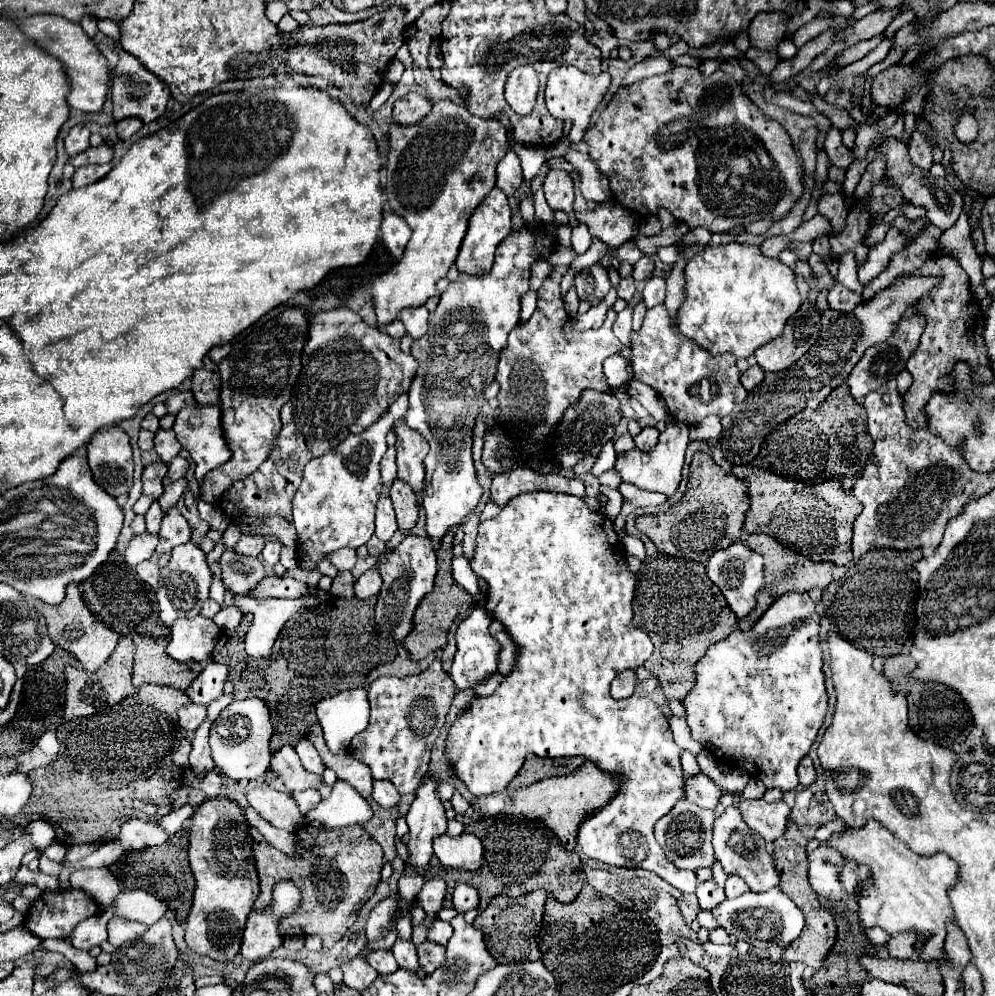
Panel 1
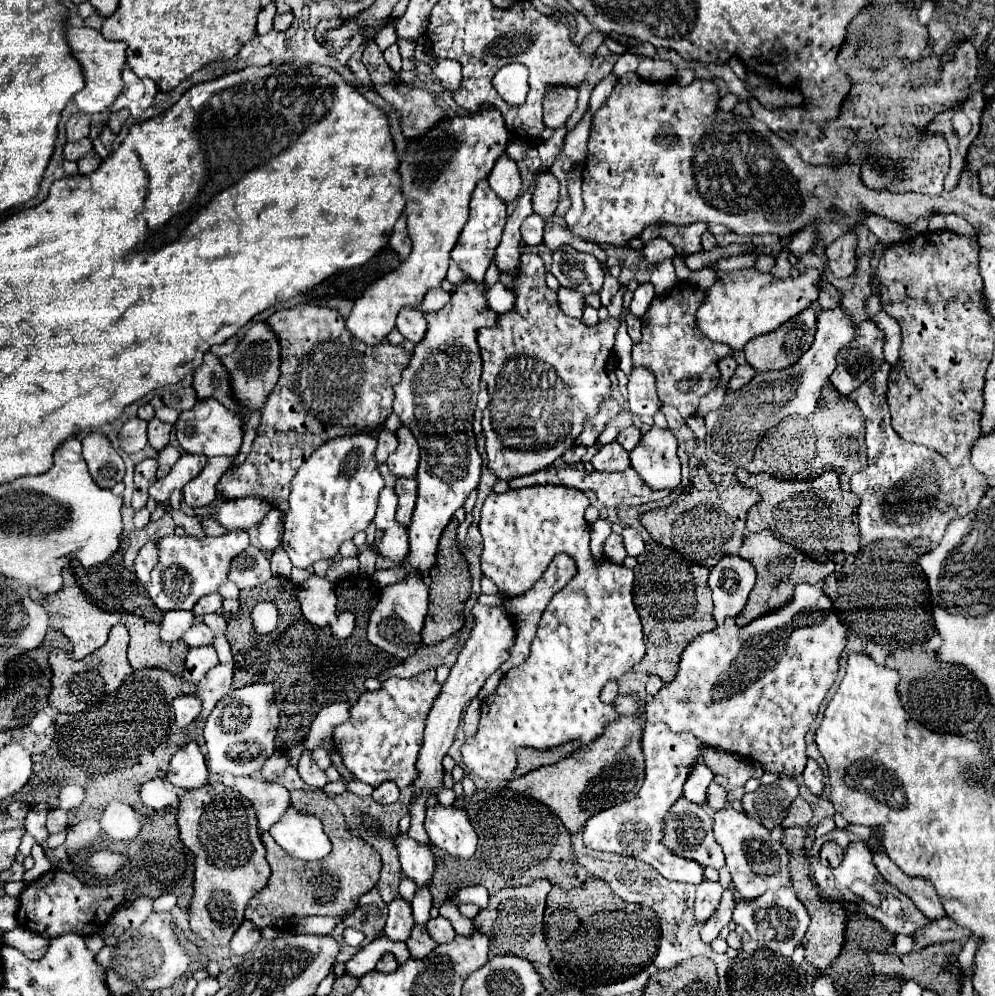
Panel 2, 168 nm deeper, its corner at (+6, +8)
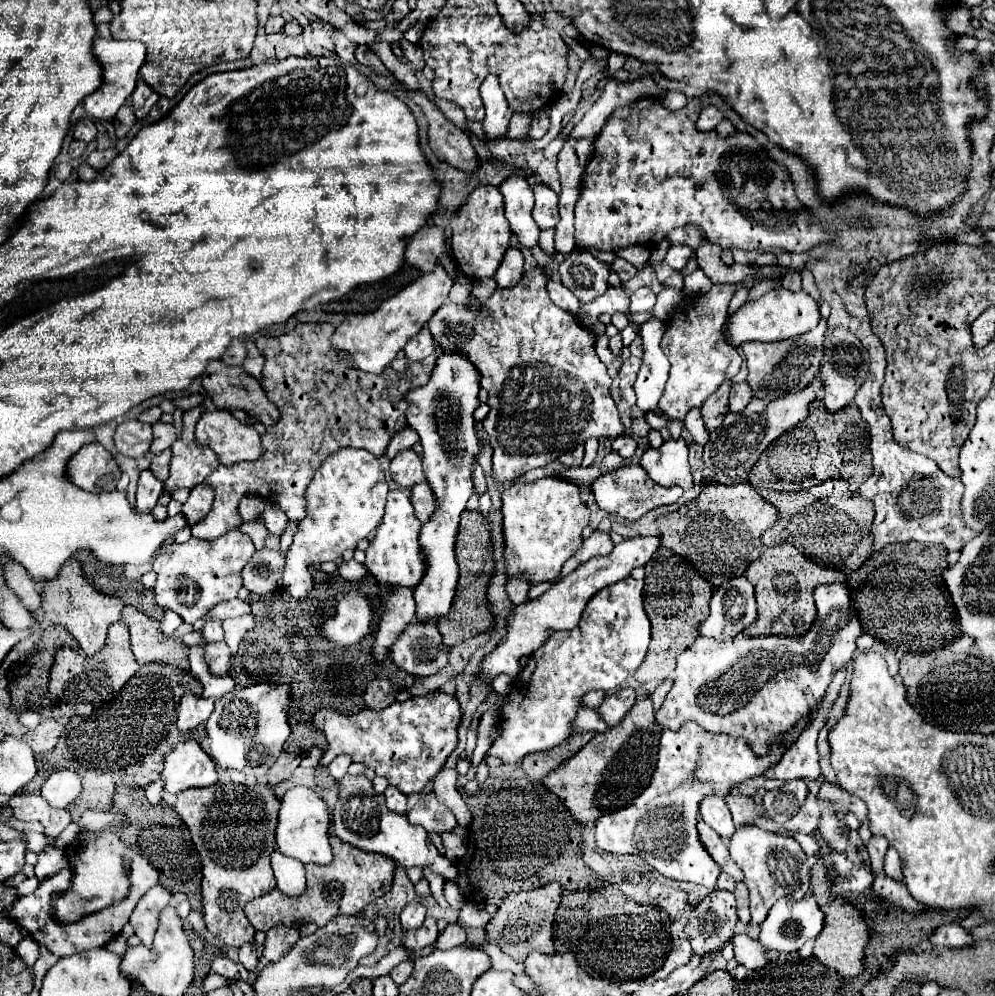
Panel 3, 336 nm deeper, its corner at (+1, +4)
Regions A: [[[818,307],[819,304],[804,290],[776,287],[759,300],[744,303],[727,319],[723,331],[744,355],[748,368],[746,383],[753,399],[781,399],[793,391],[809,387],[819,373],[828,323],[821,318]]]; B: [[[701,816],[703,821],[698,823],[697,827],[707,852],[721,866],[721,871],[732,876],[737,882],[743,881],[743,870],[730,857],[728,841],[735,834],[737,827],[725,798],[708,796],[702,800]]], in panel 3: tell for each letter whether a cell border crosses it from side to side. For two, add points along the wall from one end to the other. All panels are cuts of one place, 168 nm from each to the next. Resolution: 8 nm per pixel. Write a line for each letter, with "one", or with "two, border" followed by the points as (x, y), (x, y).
A: two, border (821, 318), (813, 328), (795, 337), (766, 342), (758, 340), (744, 341), (737, 347)
B: two, border (703, 821), (715, 831), (727, 842)

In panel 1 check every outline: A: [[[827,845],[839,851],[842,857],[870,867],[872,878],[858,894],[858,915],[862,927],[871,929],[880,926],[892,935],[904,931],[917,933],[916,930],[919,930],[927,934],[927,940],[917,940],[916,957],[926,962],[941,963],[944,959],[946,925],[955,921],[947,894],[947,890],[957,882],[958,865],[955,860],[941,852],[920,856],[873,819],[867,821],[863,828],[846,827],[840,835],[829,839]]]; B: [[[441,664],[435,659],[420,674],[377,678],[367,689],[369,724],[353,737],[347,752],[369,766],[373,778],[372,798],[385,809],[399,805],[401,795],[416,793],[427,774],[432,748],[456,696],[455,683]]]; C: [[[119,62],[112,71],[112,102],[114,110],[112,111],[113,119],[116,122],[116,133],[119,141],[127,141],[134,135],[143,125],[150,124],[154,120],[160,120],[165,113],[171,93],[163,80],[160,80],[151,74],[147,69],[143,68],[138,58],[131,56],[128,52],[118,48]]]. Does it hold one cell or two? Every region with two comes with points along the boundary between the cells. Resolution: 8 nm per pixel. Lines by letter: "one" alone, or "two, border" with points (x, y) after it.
A: one
B: two, border (373, 781), (375, 779), (387, 779), (393, 784), (400, 795)
C: two, border (117, 121), (134, 116), (138, 117), (143, 124)

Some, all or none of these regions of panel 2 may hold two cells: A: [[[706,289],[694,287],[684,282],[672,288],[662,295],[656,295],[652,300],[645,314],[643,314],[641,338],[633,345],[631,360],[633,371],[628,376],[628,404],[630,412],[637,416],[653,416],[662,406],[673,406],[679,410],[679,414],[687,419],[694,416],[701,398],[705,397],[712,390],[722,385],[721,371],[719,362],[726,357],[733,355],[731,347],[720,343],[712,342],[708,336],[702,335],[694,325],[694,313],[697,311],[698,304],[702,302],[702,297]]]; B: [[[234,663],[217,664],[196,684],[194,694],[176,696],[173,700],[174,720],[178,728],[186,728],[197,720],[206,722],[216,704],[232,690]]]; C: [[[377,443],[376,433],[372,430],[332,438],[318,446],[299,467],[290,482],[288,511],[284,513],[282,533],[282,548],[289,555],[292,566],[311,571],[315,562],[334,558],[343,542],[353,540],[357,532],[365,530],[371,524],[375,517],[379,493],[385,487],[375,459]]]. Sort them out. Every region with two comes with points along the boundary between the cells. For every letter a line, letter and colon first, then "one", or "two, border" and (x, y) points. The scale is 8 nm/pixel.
A: two, border (634, 367), (640, 366), (652, 373), (655, 381), (655, 390), (658, 399), (662, 403)
B: two, border (193, 694), (201, 702), (196, 719)
C: one

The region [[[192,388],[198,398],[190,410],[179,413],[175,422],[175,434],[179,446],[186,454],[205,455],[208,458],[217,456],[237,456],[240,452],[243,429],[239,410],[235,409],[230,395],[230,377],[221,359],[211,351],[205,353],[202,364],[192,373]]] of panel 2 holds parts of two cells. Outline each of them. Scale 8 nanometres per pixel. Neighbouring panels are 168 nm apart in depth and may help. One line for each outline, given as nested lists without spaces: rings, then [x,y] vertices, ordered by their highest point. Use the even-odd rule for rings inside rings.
[[[211,351],[205,353],[202,364],[192,373],[192,388],[198,400],[213,398],[226,408],[235,409],[230,395],[230,377],[221,359]]]
[[[213,398],[198,400],[193,408],[179,413],[175,422],[175,434],[179,446],[186,454],[205,455],[208,458],[217,456],[237,456],[240,452],[243,429],[239,410],[229,409]]]

